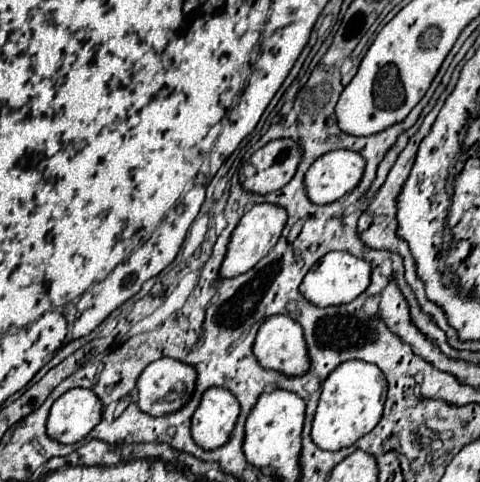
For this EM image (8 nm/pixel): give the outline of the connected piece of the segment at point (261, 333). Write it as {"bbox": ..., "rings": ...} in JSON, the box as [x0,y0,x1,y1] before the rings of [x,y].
{"bbox":[254,315,310,377],"rings":[[[272,315],[260,325],[256,341],[254,341],[254,355],[264,369],[278,371],[286,377],[300,377],[308,373],[310,369],[310,357],[308,357],[308,345],[304,339],[304,331],[288,315]]]}

